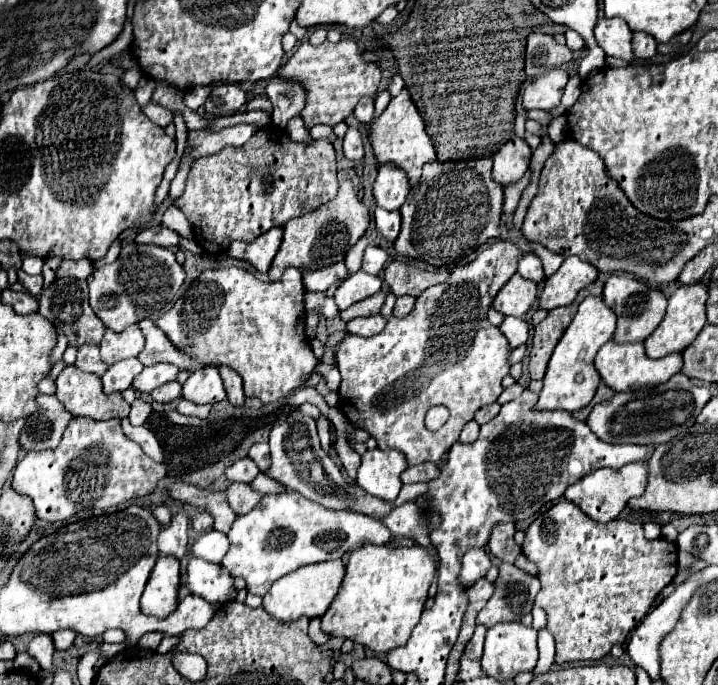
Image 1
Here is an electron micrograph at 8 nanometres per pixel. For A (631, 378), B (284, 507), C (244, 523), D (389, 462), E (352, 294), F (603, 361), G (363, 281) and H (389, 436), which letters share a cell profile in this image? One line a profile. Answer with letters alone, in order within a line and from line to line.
A F
B C
D
E G
H

